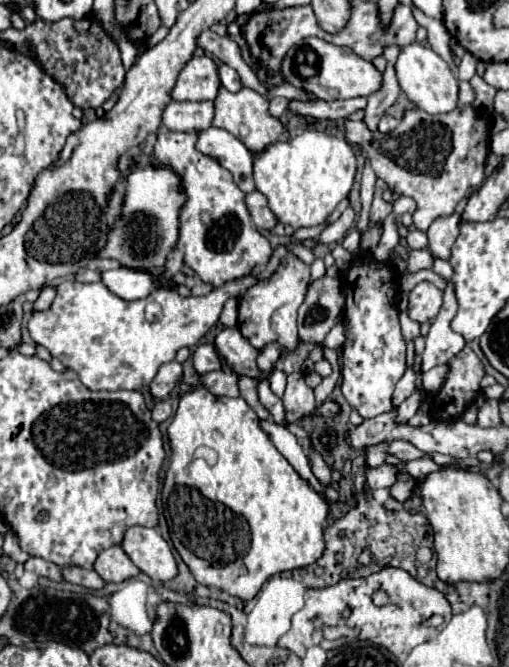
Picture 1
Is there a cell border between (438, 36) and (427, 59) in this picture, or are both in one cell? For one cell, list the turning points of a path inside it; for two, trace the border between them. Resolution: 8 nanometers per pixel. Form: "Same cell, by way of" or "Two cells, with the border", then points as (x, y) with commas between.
Two cells, with the border (430, 47), (447, 62), (452, 73), (457, 74)

